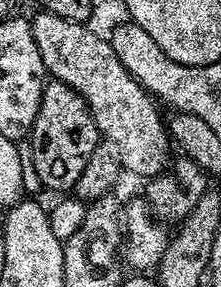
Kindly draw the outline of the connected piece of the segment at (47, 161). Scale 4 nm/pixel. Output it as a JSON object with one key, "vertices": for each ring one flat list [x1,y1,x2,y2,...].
{"vertices":[[50,79,43,84,42,98,36,111,36,123,28,138,28,160,36,163,36,175,47,190,73,190,94,149,99,148,100,134,84,99,75,89]]}

